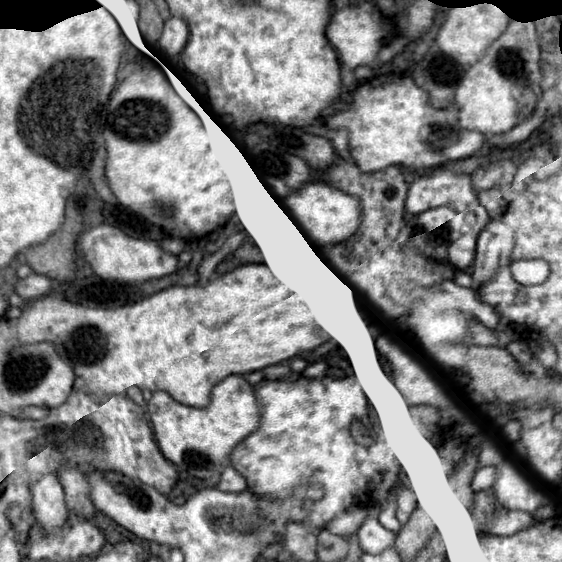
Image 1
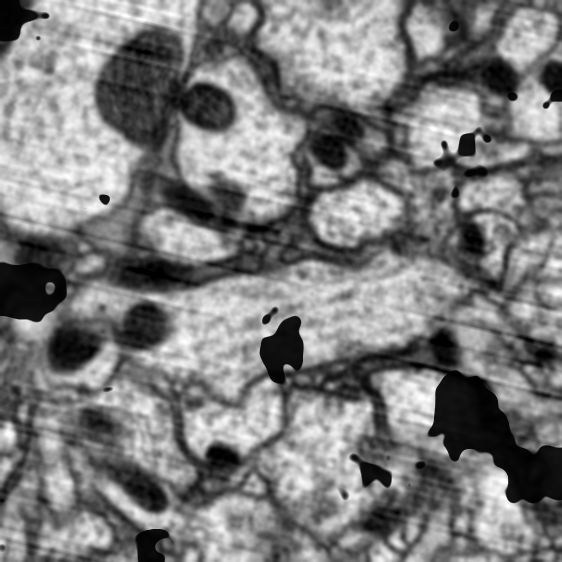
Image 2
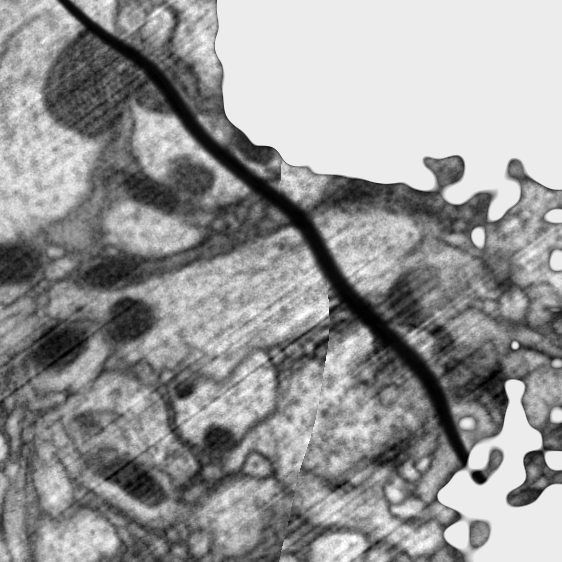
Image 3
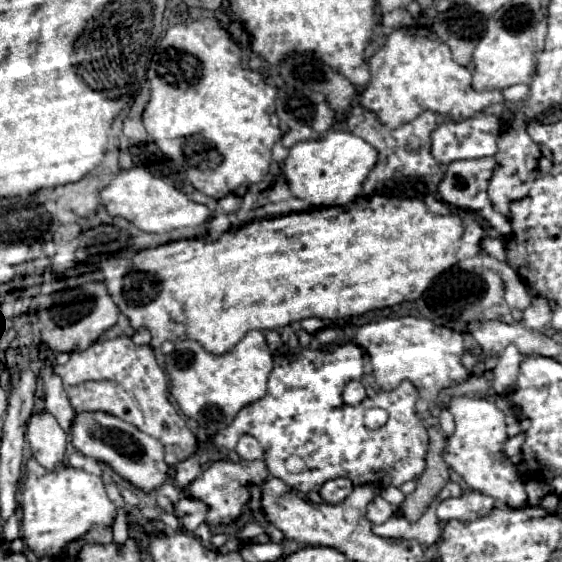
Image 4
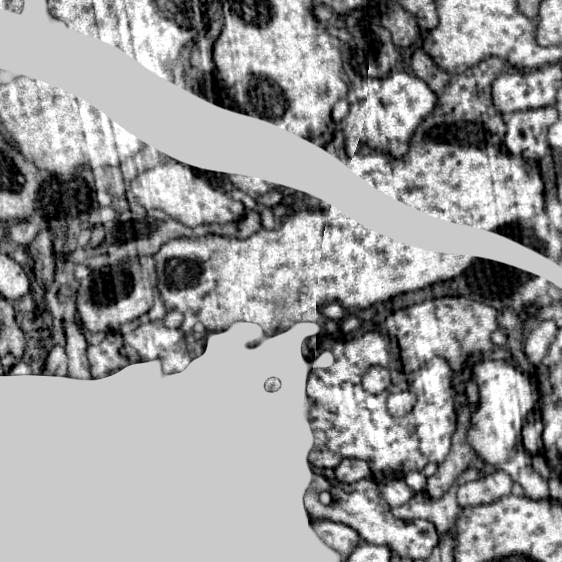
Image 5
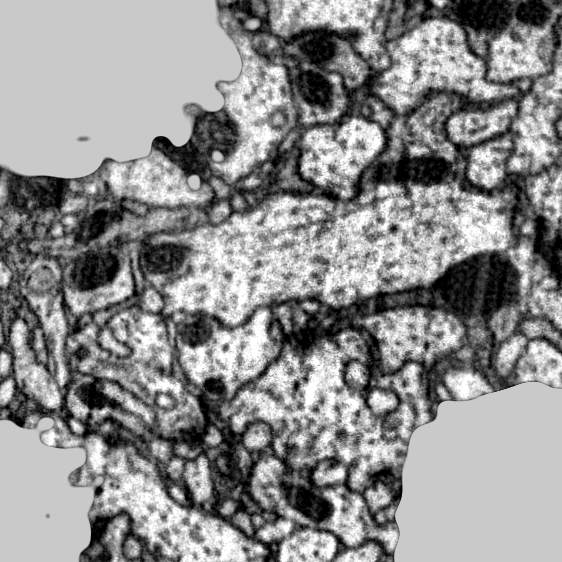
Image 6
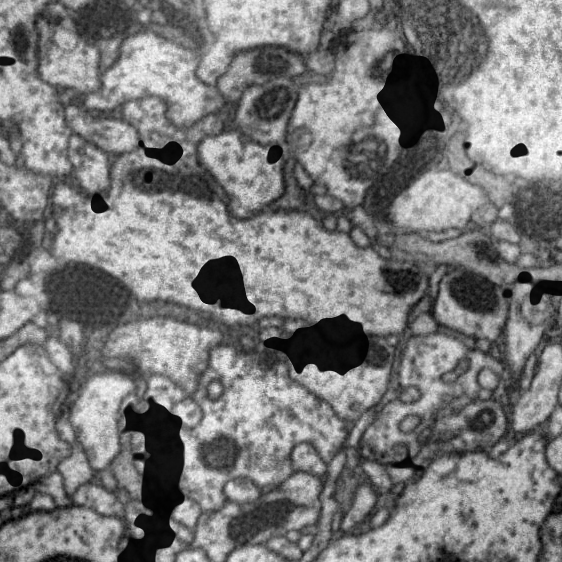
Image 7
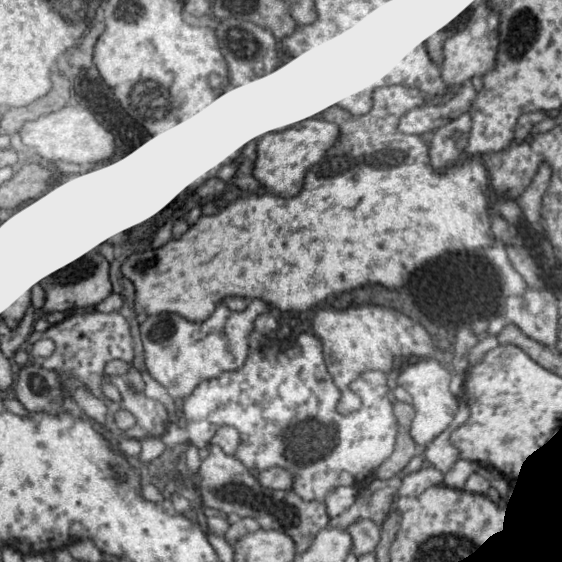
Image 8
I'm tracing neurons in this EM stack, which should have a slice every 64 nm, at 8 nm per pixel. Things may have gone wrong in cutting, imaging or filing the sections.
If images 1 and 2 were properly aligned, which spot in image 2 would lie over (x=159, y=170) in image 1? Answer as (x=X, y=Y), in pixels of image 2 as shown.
(x=224, y=158)

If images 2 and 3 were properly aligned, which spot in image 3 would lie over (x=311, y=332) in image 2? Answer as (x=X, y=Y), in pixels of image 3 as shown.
(x=298, y=301)

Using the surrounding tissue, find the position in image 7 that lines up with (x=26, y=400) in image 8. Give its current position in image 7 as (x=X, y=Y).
(x=500, y=432)

